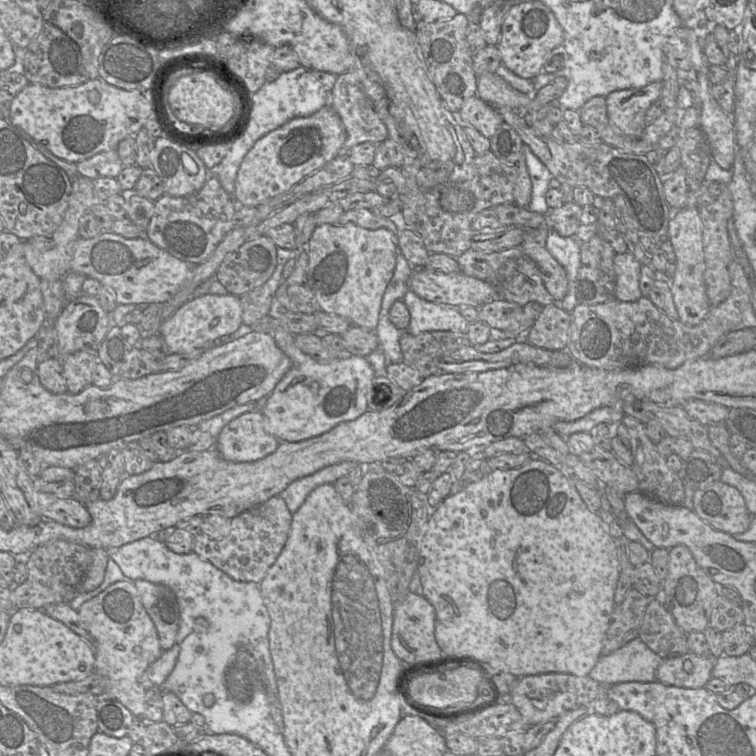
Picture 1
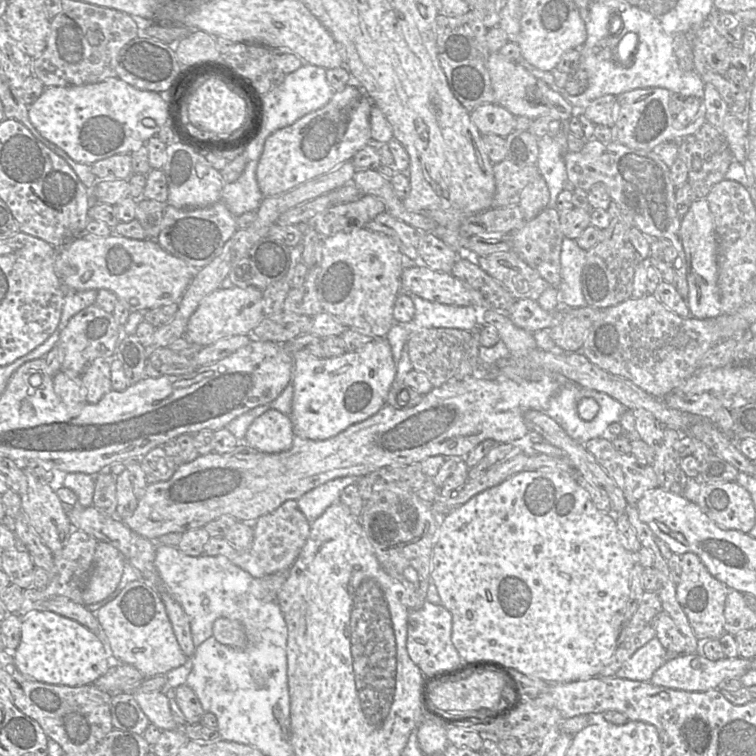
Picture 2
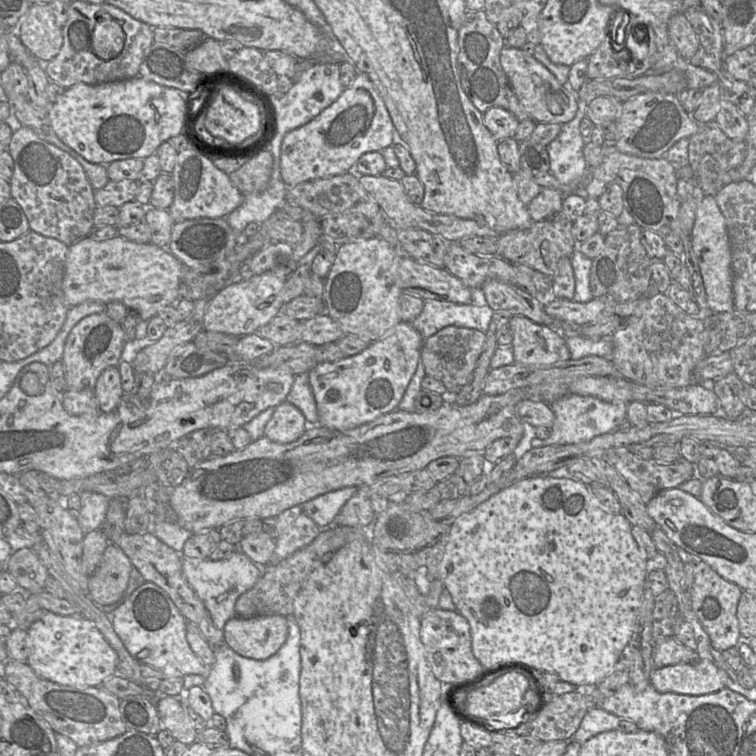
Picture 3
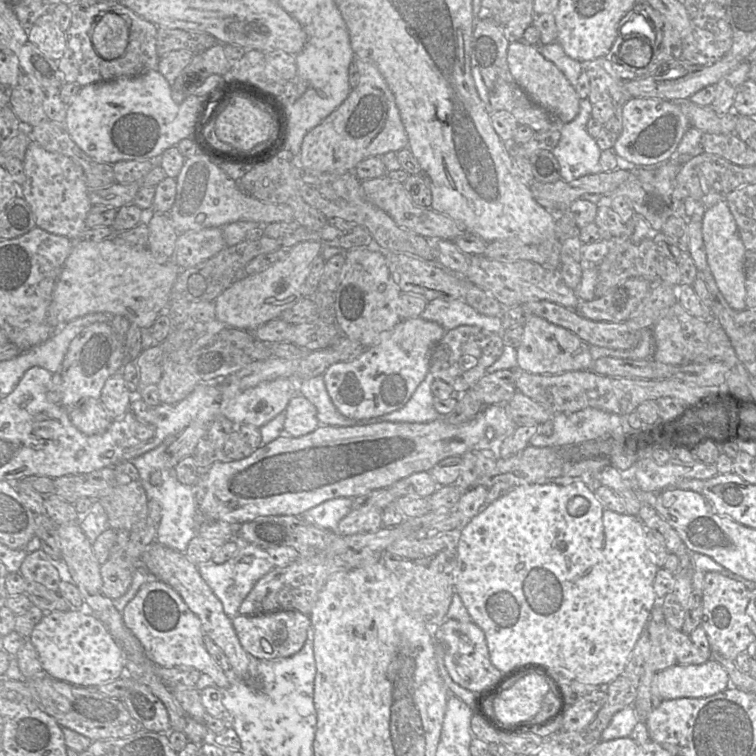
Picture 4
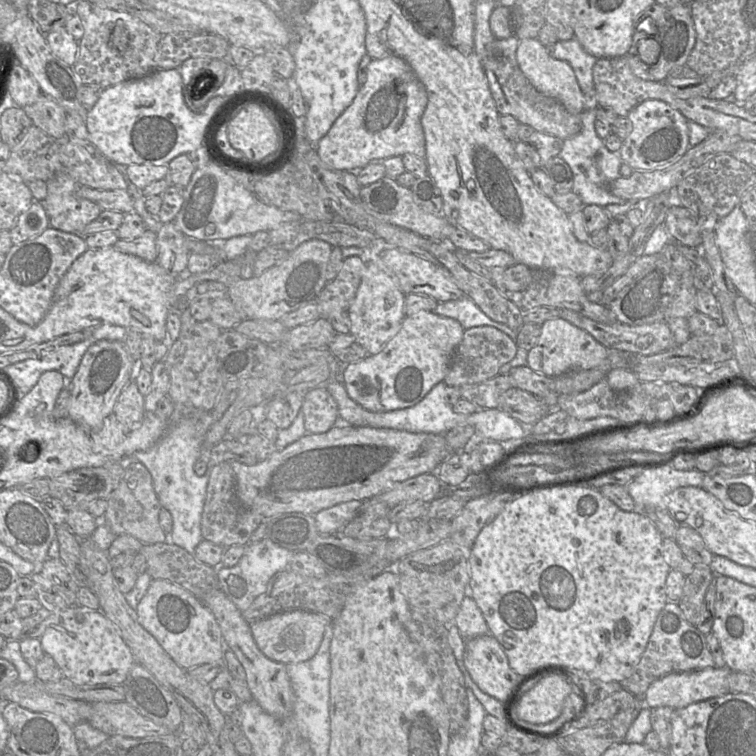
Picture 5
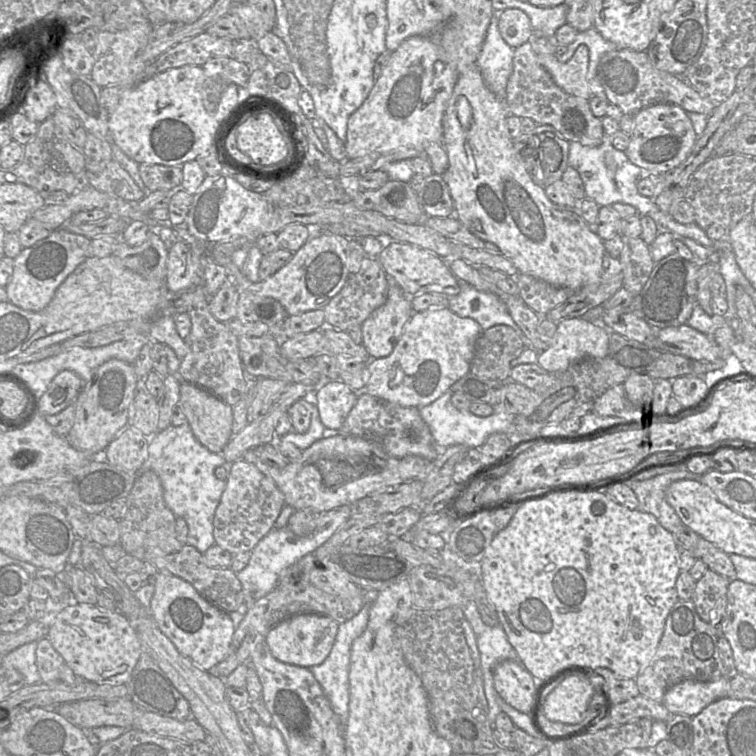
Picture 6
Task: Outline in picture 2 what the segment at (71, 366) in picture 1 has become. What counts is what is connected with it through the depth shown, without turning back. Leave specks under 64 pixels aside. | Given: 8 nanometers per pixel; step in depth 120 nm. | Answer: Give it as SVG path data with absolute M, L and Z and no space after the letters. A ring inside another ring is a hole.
M102 358L94 360L81 374L81 380L87 390L87 402L98 403L112 390L109 360Z

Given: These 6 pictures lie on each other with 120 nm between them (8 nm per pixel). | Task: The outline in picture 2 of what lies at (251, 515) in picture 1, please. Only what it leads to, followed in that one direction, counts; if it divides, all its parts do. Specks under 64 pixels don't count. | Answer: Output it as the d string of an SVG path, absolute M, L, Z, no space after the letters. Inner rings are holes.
M287 500L274 511L251 523L254 539L247 550L238 550L223 537L210 537L204 546L207 556L224 556L254 578L289 570L301 554L311 530L311 523L298 507L297 500Z

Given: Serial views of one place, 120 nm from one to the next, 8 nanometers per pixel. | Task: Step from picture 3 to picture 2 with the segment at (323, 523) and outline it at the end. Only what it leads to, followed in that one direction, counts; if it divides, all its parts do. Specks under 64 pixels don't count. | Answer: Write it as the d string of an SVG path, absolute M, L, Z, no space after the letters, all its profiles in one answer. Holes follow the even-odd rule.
M345 476L329 480L302 495L297 504L307 520L312 523L325 510L340 501L340 495L348 485L356 485L359 476Z

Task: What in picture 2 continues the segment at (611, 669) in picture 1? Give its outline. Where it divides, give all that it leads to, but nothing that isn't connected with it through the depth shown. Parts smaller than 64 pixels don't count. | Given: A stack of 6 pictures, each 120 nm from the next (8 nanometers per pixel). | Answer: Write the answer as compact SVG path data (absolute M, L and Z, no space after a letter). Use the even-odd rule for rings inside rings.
M654 638L639 648L619 669L615 677L648 682L668 659L667 650L657 638Z

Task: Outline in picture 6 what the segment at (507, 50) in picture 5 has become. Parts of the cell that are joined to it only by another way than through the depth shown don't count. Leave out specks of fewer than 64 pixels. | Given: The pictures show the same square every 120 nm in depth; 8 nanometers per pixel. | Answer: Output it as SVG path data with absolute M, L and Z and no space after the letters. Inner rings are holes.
M529 42L513 49L513 71L503 98L508 113L519 118L530 118L538 125L551 125L568 141L585 146L599 146L605 134L601 119L593 115L589 101L570 95L560 88L539 63Z

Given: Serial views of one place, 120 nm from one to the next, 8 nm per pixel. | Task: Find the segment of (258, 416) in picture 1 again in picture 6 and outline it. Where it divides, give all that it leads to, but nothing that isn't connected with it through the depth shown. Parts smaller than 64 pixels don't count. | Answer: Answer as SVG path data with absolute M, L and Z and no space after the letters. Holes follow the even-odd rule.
M340 380L321 384L316 391L319 417L329 432L337 432L356 404L358 392Z

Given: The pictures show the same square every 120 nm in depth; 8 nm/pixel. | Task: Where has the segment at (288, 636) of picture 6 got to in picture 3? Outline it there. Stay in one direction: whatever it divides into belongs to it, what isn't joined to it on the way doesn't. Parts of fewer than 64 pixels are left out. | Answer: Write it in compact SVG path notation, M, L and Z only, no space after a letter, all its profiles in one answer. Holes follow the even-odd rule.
M235 615L223 629L224 644L234 652L254 660L275 655L288 637L288 622L282 615L259 615L250 618Z

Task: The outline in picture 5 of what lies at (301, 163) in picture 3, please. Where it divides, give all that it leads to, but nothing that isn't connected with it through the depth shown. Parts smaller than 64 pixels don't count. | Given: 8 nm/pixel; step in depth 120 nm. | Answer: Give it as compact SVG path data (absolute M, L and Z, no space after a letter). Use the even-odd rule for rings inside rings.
M398 56L372 59L366 79L351 104L335 120L316 146L321 160L340 171L358 171L371 162L404 154L425 157L425 137L421 116L427 94L408 63Z

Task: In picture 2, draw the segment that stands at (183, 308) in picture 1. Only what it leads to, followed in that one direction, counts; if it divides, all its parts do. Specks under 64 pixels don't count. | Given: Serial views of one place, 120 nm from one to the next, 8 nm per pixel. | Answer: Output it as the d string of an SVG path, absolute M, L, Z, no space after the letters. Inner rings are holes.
M253 287L218 288L207 295L198 305L197 309L188 320L183 337L200 346L209 346L220 339L236 335L252 335L254 328L264 318L262 290Z

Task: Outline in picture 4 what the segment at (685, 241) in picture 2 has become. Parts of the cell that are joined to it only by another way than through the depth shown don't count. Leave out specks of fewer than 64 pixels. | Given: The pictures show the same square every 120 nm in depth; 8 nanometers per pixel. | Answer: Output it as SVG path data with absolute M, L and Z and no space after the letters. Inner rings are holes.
M726 201L707 208L702 218L702 235L709 269L727 304L735 311L746 309L745 247Z

